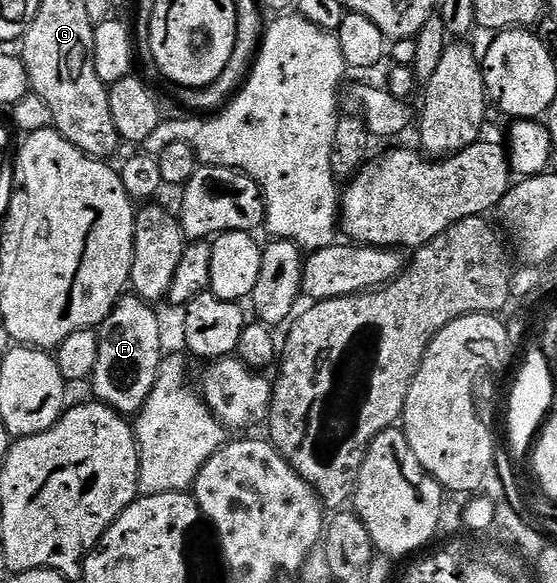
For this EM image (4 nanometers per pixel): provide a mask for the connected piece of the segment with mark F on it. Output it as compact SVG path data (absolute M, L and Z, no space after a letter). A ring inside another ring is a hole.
M128 293L121 297L114 309L98 328L98 357L96 368L90 376L90 384L96 390L95 398L107 407L112 407L125 417L135 417L146 405L150 393L154 389L154 381L158 377L158 369L162 358L160 351L160 319L156 316L157 308L147 299L141 299L135 293Z

